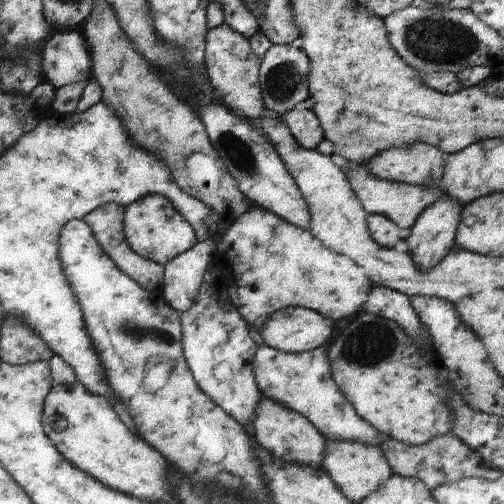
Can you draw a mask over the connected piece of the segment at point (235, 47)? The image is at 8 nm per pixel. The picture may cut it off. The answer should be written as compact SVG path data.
M226 23L208 29L205 36L204 64L207 79L226 106L247 117L268 115L270 110L263 103L259 85L261 59L254 53L245 36L232 30Z

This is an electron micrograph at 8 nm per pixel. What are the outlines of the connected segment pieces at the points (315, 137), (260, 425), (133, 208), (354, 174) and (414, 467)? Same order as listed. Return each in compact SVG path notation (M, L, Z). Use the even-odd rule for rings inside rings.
M312 109L285 112L280 118L288 125L290 132L300 146L314 151L325 138L320 121Z
M263 396L256 405L250 426L258 445L270 451L278 460L320 466L328 440L305 416L294 409Z
M159 194L143 196L125 207L123 231L134 252L162 266L175 256L190 250L199 241L182 213L170 200Z
M347 165L345 171L348 174L348 180L353 188L354 194L361 202L364 210L370 213L378 213L387 216L394 224L397 224L400 229L412 228L416 219L422 214L422 211L435 202L438 202L442 197L446 196L443 183L432 183L431 185L411 185L406 183L397 183L379 179L372 175L367 166Z
M452 434L440 435L423 445L407 445L396 439L388 439L379 445L393 470L394 475L421 480L430 492L443 484L452 484L463 478L479 478L495 481L503 475L501 470L493 467L475 450L466 446L462 439Z

